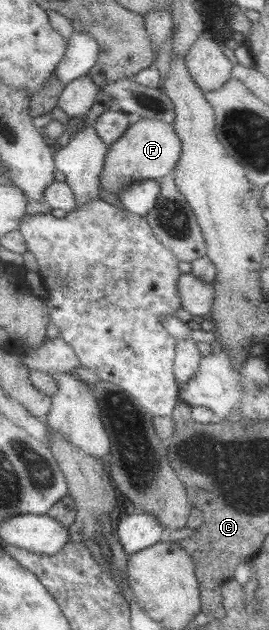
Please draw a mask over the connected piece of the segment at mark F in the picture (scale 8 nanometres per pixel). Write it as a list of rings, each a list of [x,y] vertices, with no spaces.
[[[144,119],[133,123],[123,136],[109,146],[109,153],[105,155],[100,186],[109,193],[120,195],[122,188],[127,188],[139,180],[160,179],[169,176],[177,167],[181,157],[182,142],[174,127],[166,122]]]

